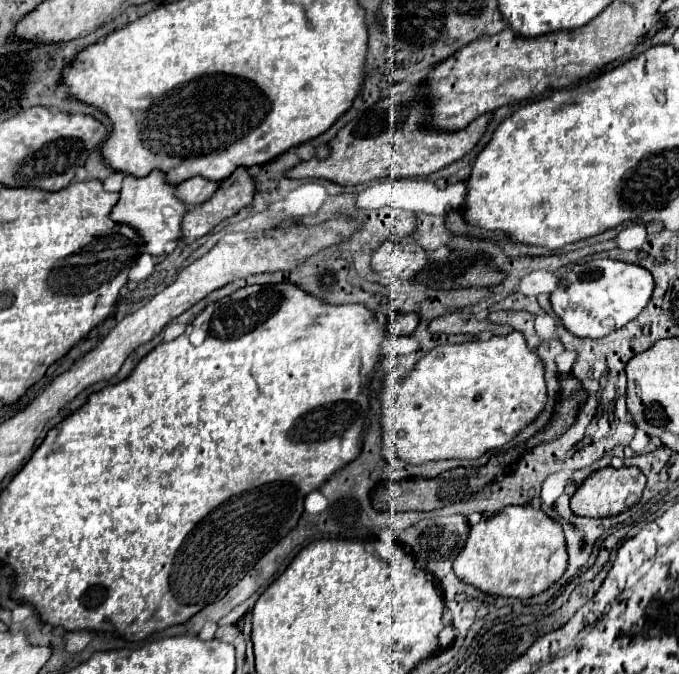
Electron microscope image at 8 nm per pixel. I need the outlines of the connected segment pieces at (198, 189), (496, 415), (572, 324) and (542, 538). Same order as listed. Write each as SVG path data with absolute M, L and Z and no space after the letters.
M192 177L184 183L180 183L178 197L186 205L200 205L206 199L210 199L216 193L218 187L220 187L218 181L210 181L210 179L204 179L204 177Z
M512 331L504 337L492 337L488 341L468 341L468 343L460 343L460 345L442 345L442 347L434 347L426 357L422 357L416 365L416 369L400 379L400 381L392 381L390 377L386 379L384 383L384 453L386 453L386 459L392 461L392 455L406 461L406 463L412 463L412 465L424 465L428 461L442 461L442 459L480 459L484 453L488 453L490 449L500 449L504 447L506 443L510 443L512 439L516 439L524 427L528 427L530 423L534 423L540 413L544 411L546 407L546 381L544 381L544 375L546 375L546 369L544 369L544 363L540 363L540 357L526 345L526 339L520 331Z
M592 259L570 267L560 277L560 287L550 295L554 313L576 337L604 337L630 323L652 299L654 277L648 269L616 259Z
M510 505L470 529L454 573L488 595L526 599L550 589L566 571L566 543L560 523L530 505Z

